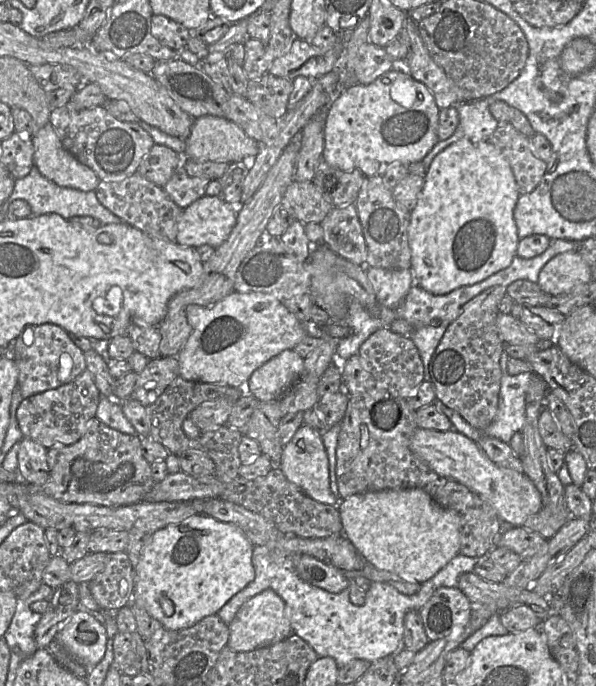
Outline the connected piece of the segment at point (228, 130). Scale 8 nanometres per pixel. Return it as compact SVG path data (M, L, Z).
M213 115L195 118L185 142L185 152L181 156L198 162L244 162L254 158L259 152L259 143L249 137L242 128L225 117Z

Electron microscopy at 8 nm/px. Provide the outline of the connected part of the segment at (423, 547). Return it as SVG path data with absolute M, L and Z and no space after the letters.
M420 488L351 495L339 506L343 534L360 556L376 568L422 584L460 553L460 519Z

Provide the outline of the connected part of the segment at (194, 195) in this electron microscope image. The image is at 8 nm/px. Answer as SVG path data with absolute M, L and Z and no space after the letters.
M181 163L162 188L173 202L185 209L194 201L206 195L205 188L210 181L210 179L204 177L190 176Z

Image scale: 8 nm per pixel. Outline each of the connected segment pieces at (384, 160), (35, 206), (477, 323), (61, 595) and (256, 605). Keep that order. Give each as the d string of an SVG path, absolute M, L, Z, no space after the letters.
M399 61L384 75L368 85L356 84L342 91L329 103L324 124L322 160L344 172L360 171L364 177L383 176L394 163L412 164L423 161L439 141L437 128L440 109L433 94L407 70L399 70Z
M33 166L29 174L23 178L15 179L14 189L7 202L24 200L31 207L31 216L56 213L65 219L73 216L91 216L101 224L121 223L122 220L103 206L95 191L81 191L74 188L62 187L45 178L36 166Z
M491 287L467 302L458 318L447 328L429 363L430 381L436 398L480 431L491 424L498 410L499 361L505 343L500 338L496 321L499 303L506 296L506 287Z
M71 580L53 591L47 611L34 631L37 649L48 649L59 628L79 610L79 585Z
M266 589L248 600L229 625L227 646L236 652L249 652L276 644L293 634L283 599L272 589Z

